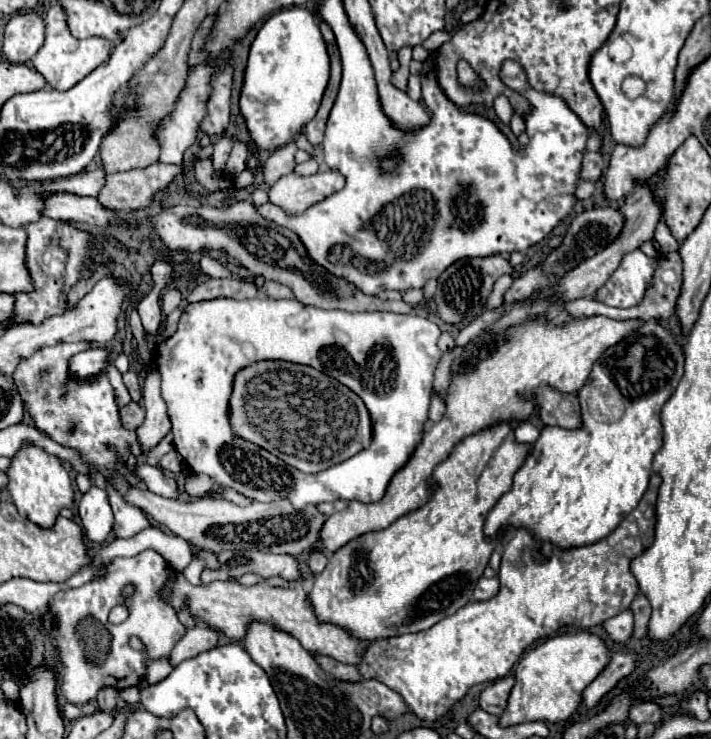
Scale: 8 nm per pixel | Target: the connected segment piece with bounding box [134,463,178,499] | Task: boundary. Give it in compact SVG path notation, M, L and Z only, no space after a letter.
M136 463L134 475L140 477L140 481L156 495L162 495L168 499L174 499L178 495L176 481L172 477L166 477L158 467L152 467L148 463Z

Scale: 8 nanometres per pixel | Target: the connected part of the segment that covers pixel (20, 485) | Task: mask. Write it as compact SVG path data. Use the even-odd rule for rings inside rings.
M38 447L22 449L22 453L18 453L18 457L12 459L8 477L10 477L8 491L18 513L44 529L54 527L60 509L74 507L74 487L68 471L64 467L56 467L56 457L50 457Z

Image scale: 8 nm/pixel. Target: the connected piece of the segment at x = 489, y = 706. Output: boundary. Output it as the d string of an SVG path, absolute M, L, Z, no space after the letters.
M508 675L504 679L498 679L494 685L486 687L480 695L480 707L488 713L502 715L506 709L506 701L508 701L508 695L512 691L512 685L514 685L514 677Z

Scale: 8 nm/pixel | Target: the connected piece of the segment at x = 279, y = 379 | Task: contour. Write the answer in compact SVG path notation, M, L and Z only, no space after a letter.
M258 361L238 373L230 421L238 437L260 445L302 473L318 473L342 463L372 441L370 413L354 391L322 371L288 361Z

